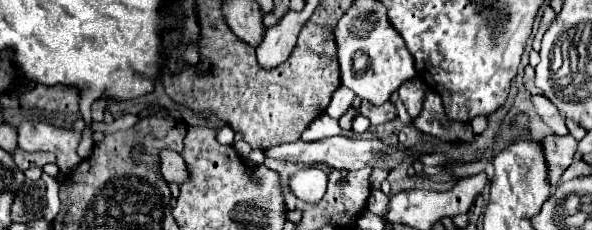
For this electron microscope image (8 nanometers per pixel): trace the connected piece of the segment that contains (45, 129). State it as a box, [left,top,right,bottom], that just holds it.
[19,122,81,174]

